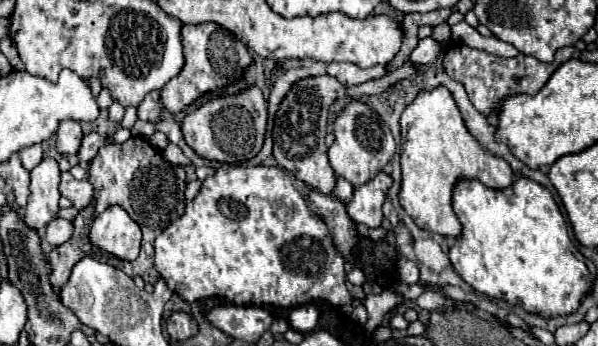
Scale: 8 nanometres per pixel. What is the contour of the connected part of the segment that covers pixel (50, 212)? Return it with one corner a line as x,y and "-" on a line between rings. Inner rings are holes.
44,158
32,172
30,172
30,198
24,210
22,220
28,228
36,232
44,232
48,222
58,218
58,184
60,184
60,170
58,162

